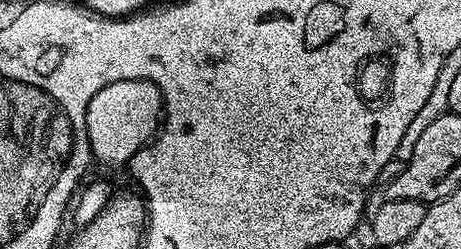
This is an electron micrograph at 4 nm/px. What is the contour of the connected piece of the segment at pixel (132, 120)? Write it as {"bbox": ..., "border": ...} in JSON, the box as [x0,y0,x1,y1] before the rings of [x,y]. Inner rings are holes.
{"bbox":[84,81,164,169],"border":[[[109,81],[97,90],[84,109],[84,137],[89,137],[89,144],[94,156],[95,166],[114,169],[125,165],[128,153],[128,137],[126,125],[152,125],[158,131],[158,109],[164,97],[158,97],[150,85],[140,83],[124,83]]]}

